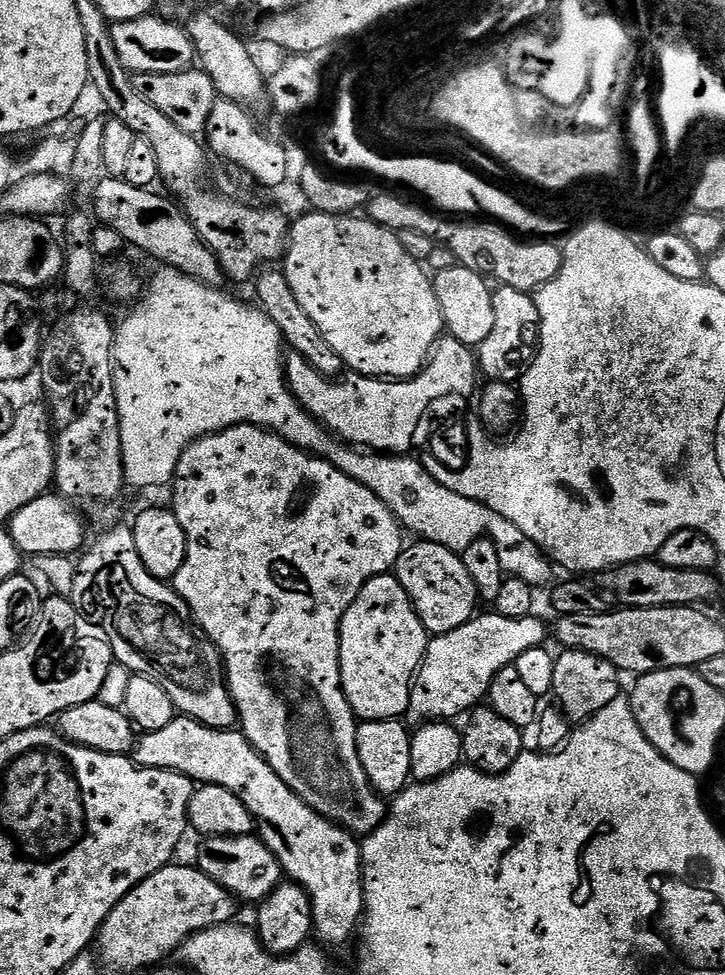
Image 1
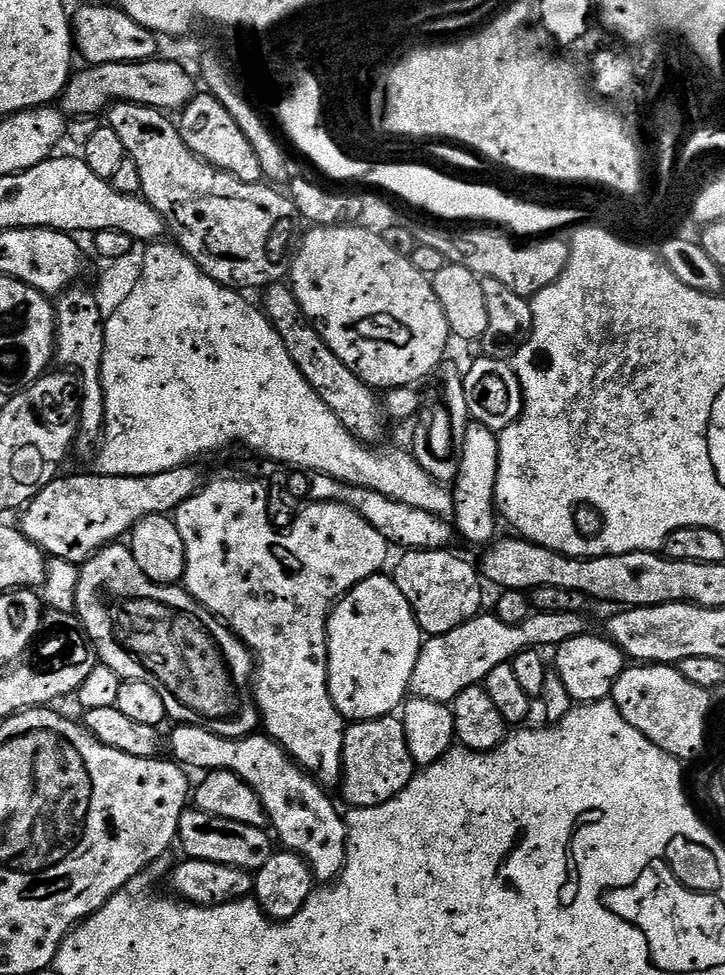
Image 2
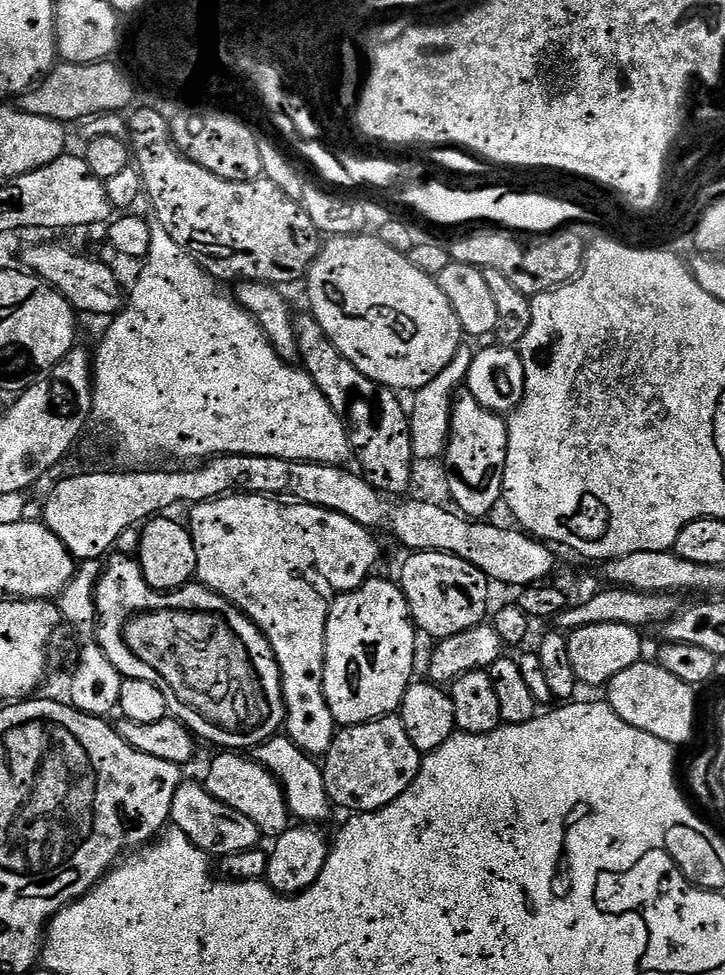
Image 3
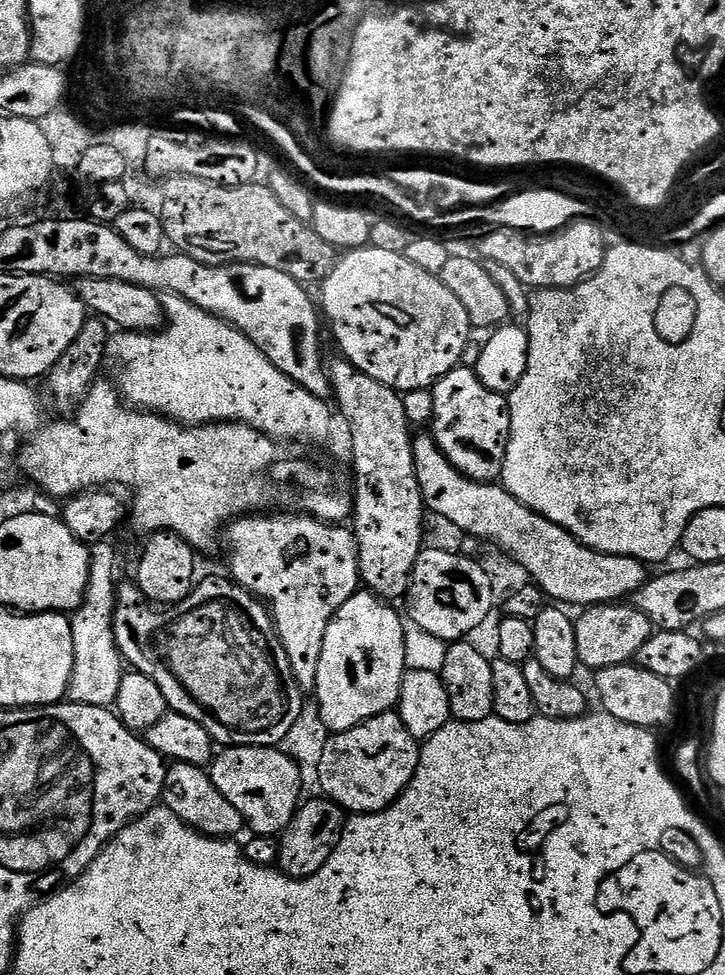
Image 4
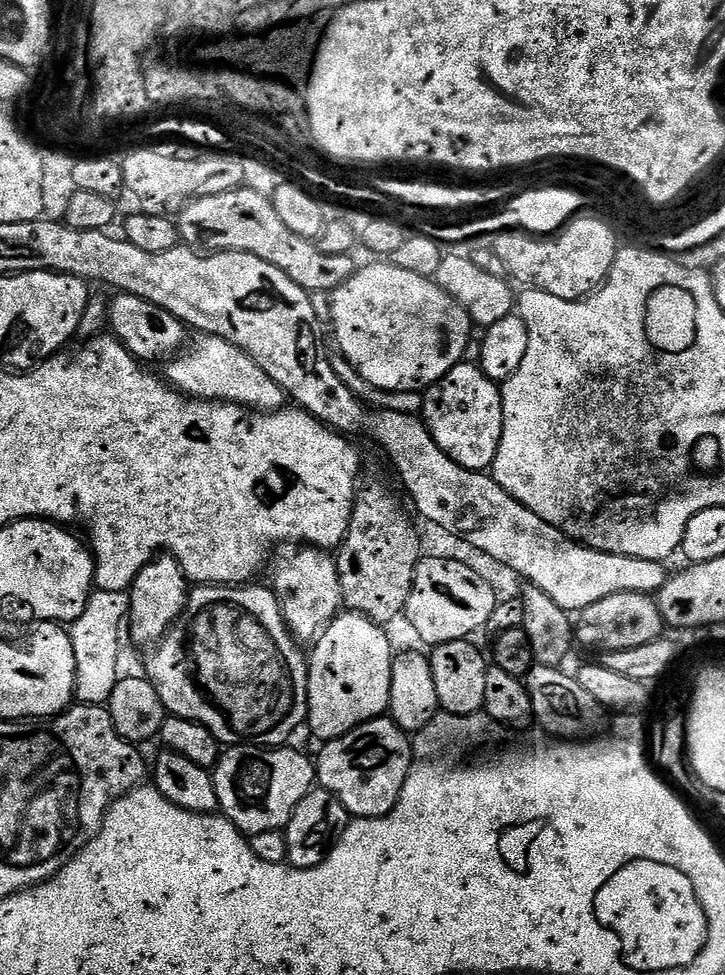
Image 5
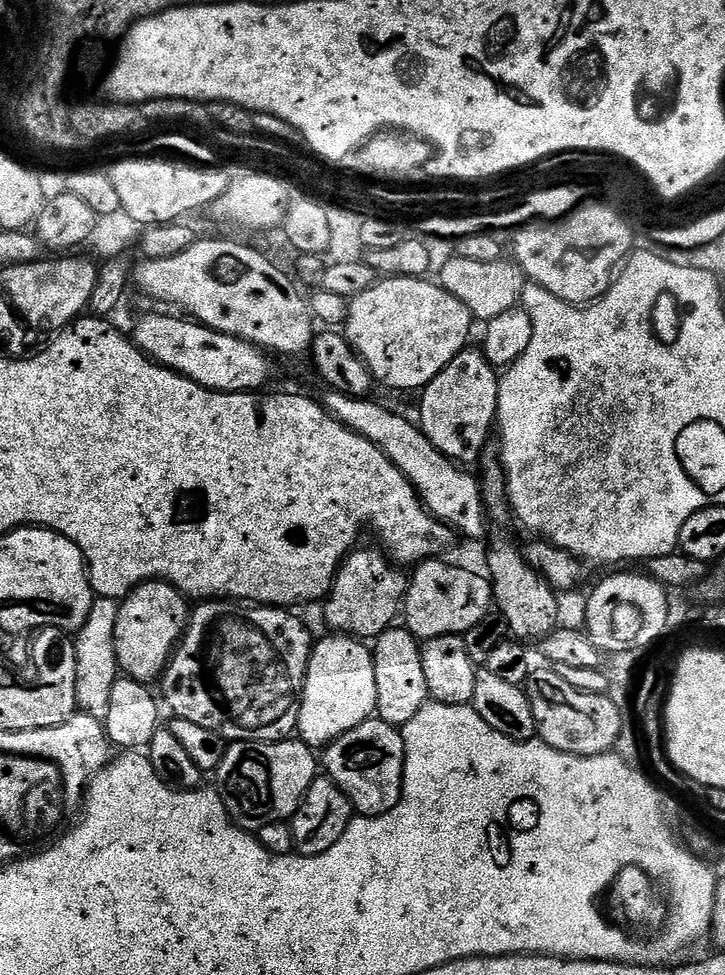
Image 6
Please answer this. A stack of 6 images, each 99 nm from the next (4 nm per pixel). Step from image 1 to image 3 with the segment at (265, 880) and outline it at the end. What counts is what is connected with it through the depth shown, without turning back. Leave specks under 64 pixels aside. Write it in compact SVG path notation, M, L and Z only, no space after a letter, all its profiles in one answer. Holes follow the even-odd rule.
M180 783L174 794L171 823L181 828L194 846L198 846L212 858L223 858L242 850L250 850L262 840L258 826L254 826L254 822L250 822L246 814L238 814L238 810L230 810L230 806L218 802L218 798L211 796L203 783Z

